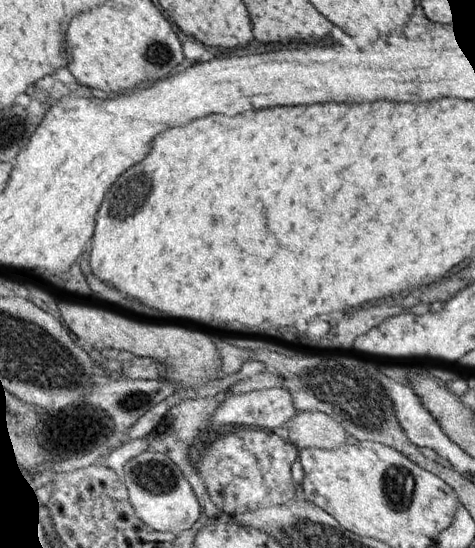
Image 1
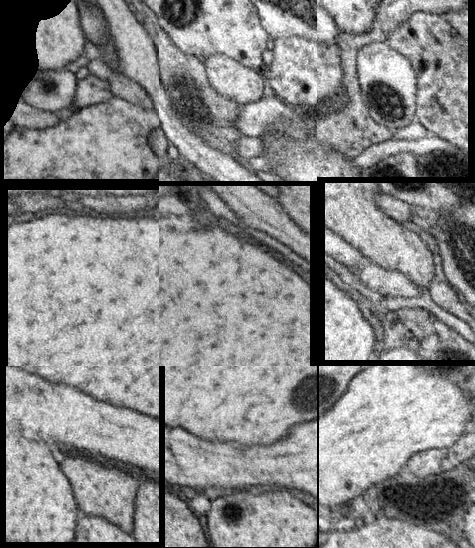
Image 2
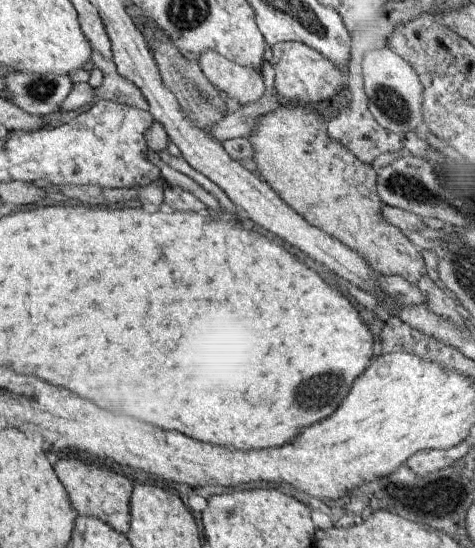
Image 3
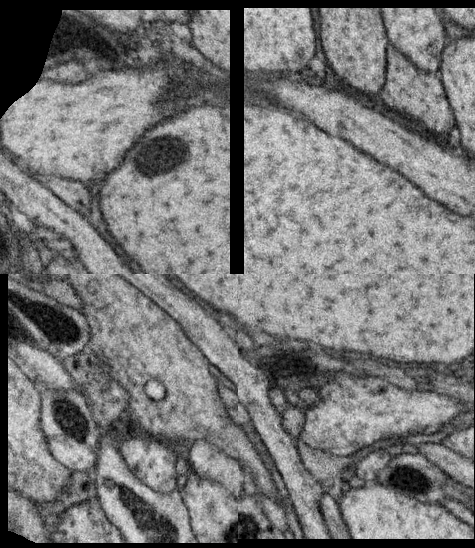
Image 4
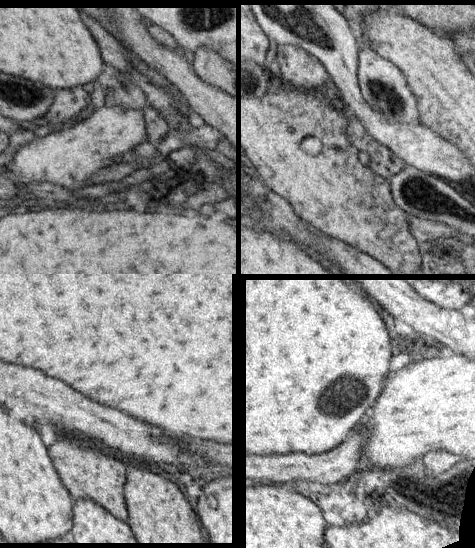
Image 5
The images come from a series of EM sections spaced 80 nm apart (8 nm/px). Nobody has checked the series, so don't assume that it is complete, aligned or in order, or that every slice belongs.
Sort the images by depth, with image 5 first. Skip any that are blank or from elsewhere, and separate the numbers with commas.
5, 4, 3, 2, 1

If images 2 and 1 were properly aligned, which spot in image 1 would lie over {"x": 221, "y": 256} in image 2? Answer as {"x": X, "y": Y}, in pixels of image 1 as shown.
{"x": 251, "y": 303}

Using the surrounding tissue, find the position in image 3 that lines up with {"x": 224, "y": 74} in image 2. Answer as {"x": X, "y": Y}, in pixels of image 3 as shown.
{"x": 223, "y": 76}

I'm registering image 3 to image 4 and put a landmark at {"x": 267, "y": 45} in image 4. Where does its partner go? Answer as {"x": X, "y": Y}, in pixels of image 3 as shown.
{"x": 251, "y": 511}

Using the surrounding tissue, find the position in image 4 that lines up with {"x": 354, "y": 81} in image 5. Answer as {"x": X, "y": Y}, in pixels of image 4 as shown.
{"x": 102, "y": 446}

